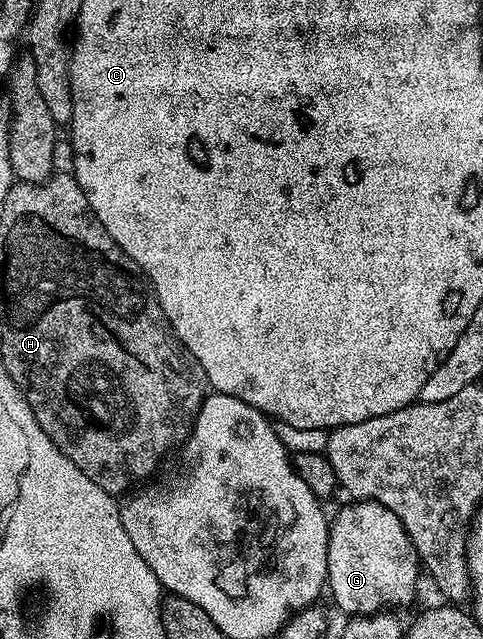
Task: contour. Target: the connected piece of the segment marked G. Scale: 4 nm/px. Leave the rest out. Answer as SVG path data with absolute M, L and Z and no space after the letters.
M361 499L359 501L348 501L348 504L341 509L335 516L330 519L328 529L328 581L326 584L327 590L332 590L332 599L336 602L336 607L340 611L345 611L345 616L355 617L358 615L377 615L380 611L389 609L400 609L403 603L408 603L416 595L416 582L422 579L422 564L416 555L414 545L410 541L410 537L406 533L406 529L402 525L402 521L398 521L398 517L394 517L394 513L390 509L386 509L386 505L378 505L372 499Z

